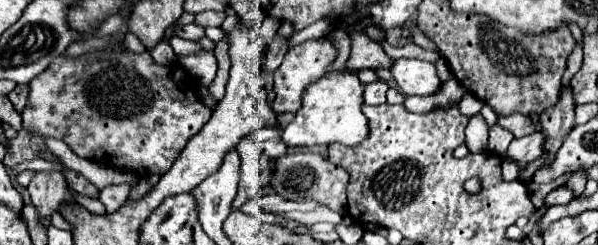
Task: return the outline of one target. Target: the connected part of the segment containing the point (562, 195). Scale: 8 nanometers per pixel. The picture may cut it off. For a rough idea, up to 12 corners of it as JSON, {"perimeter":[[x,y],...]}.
{"perimeter":[[559,186],[549,192],[543,202],[549,206],[567,204],[573,190]]}

